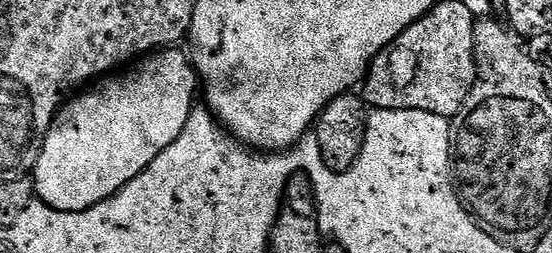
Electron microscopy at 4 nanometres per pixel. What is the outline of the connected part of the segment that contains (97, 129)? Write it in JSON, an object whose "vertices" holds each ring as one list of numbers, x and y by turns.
{"vertices":[[160,49,142,56,138,61,100,78,94,86,87,89,92,91,84,90,79,93,84,95,76,94,60,110,53,120,51,130,46,132,42,140,43,152,38,152,33,168,35,190,42,202,58,211,89,209,115,196,164,149,173,145,173,141,177,141,189,117,196,110,195,90,200,90,201,87,192,56,179,50,183,49]]}

